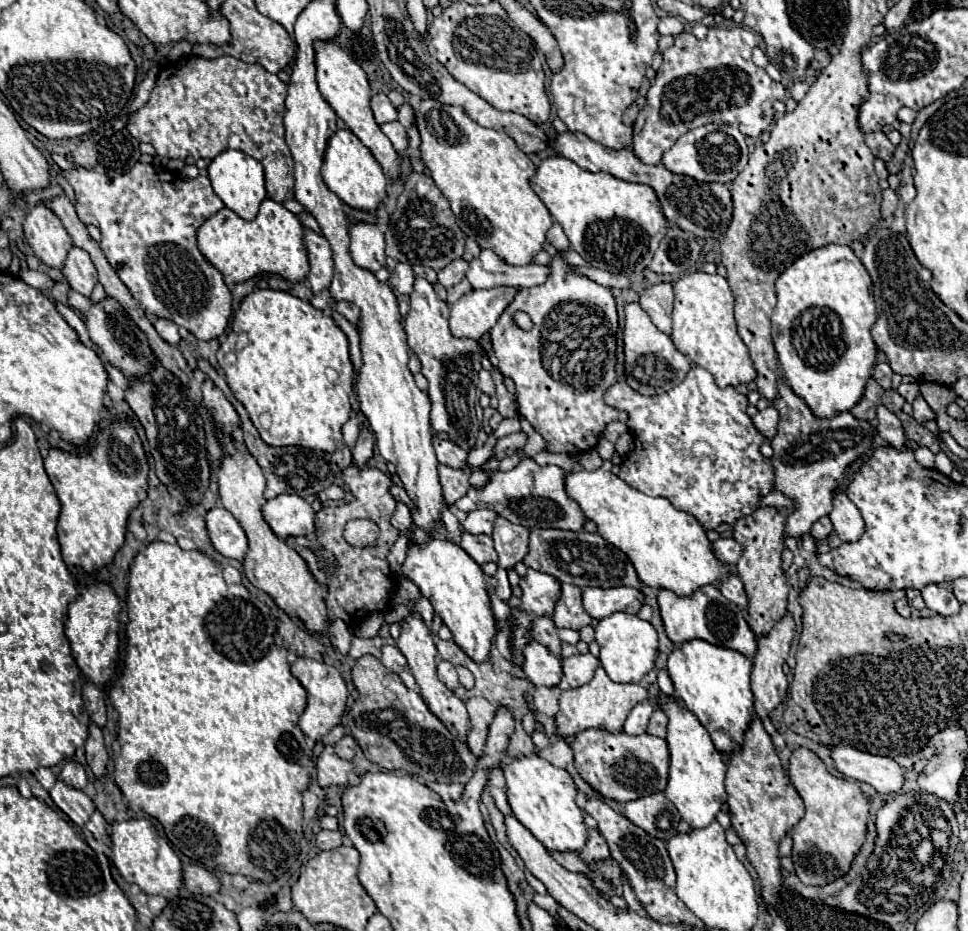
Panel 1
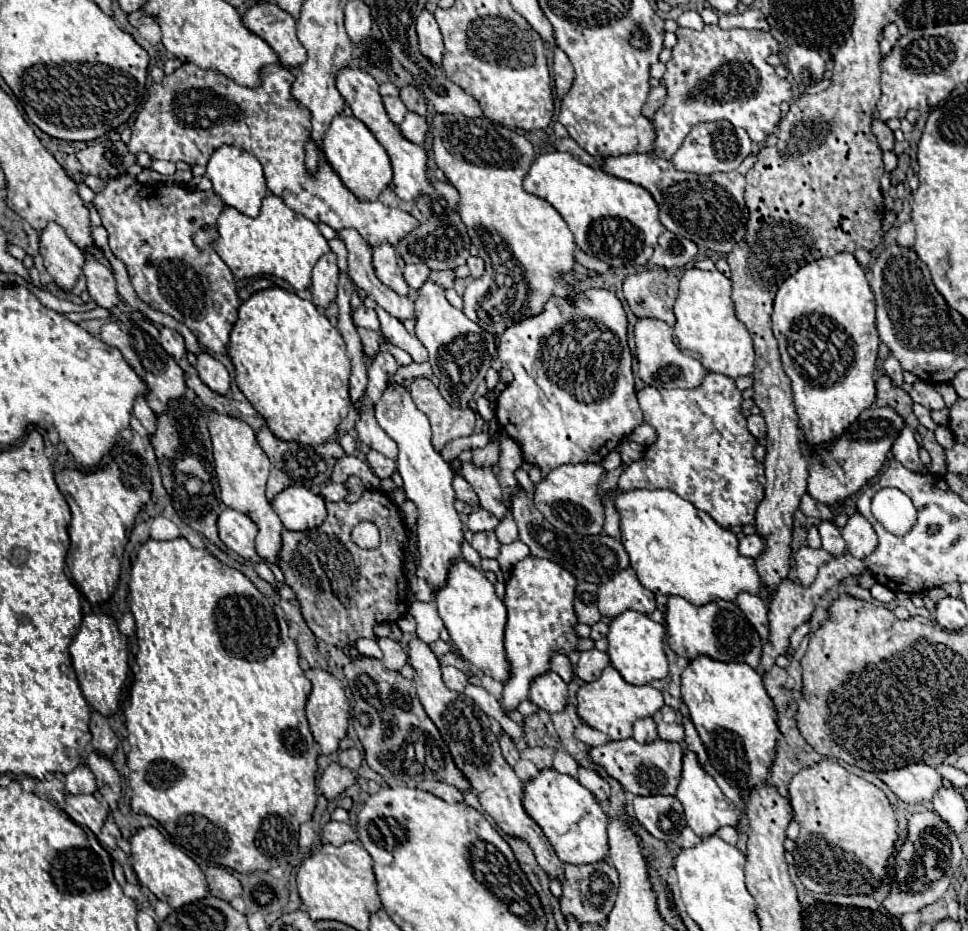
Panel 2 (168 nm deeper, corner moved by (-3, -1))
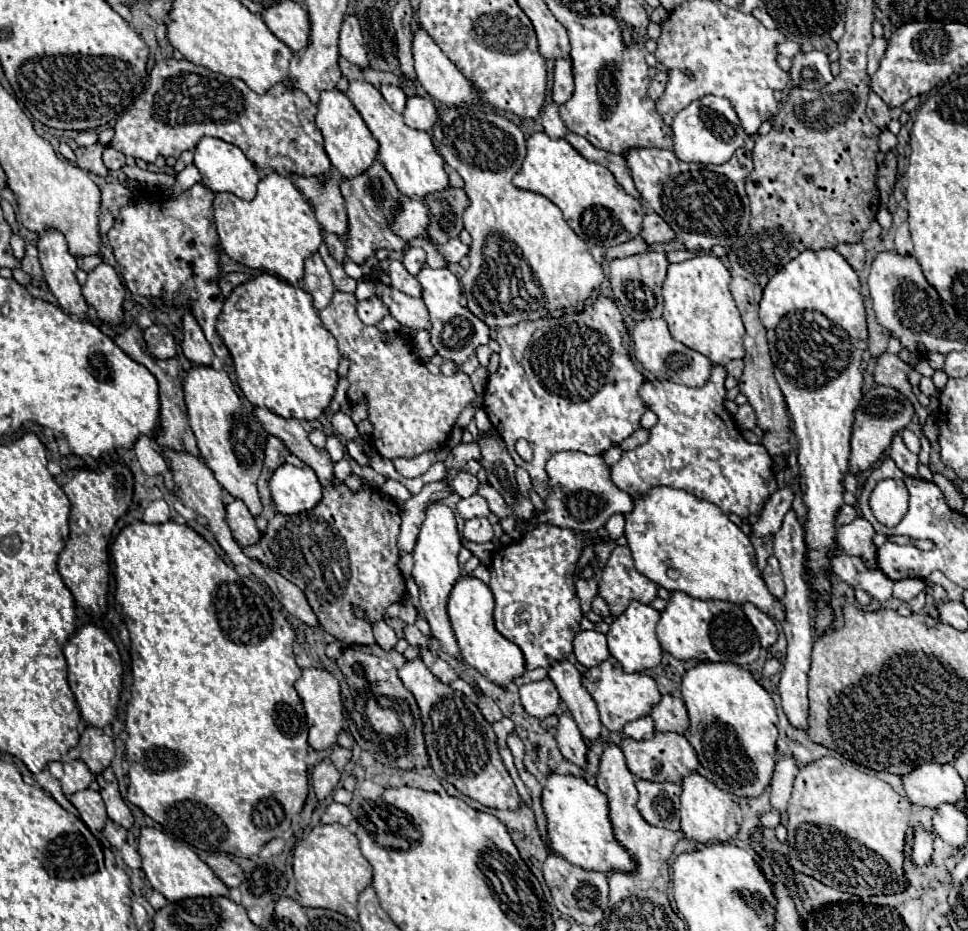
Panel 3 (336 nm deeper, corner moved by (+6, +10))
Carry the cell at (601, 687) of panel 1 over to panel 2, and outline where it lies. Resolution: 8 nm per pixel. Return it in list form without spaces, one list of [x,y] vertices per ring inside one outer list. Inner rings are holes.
[[[608,666],[598,680],[588,682],[578,690],[578,714],[580,714],[580,718],[588,726],[592,726],[594,730],[600,730],[606,736],[610,736],[610,740],[630,738],[632,724],[636,720],[654,716],[654,712],[658,712],[662,706],[664,706],[664,698],[662,698],[660,690],[656,690],[654,686],[648,686],[648,684],[646,686],[628,684],[614,666]]]

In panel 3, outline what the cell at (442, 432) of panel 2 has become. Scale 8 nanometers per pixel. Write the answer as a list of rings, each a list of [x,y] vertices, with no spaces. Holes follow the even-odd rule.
[[[335,291],[331,303],[319,311],[319,317],[321,317],[323,325],[337,339],[341,355],[351,361],[351,367],[347,373],[351,387],[347,391],[347,397],[353,403],[357,403],[361,397],[367,397],[367,401],[369,401],[369,419],[373,423],[373,435],[371,435],[373,447],[377,449],[377,453],[381,457],[387,457],[387,459],[395,459],[395,457],[411,459],[423,451],[443,447],[447,443],[447,437],[449,437],[451,427],[455,425],[459,413],[467,407],[469,401],[475,399],[475,391],[471,387],[469,377],[463,371],[457,371],[451,377],[445,377],[443,373],[439,373],[439,375],[429,373],[429,369],[413,353],[409,339],[405,335],[401,335],[397,331],[381,333],[377,327],[365,325],[355,313],[355,303],[357,303],[355,295]]]

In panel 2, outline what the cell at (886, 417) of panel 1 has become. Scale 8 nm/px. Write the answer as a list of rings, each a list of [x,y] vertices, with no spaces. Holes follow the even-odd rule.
[[[908,426],[900,432],[896,442],[892,444],[892,454],[904,468],[908,468],[912,472],[920,472],[920,474],[928,472],[928,468],[918,458],[918,442]]]

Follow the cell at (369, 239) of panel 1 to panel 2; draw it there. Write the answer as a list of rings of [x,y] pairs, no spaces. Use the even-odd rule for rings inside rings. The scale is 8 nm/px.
[[[382,244],[382,246],[374,248],[374,268],[376,268],[376,276],[388,288],[392,288],[400,296],[408,296],[410,288],[408,288],[408,284],[406,284],[406,280],[402,276],[402,270],[398,268],[394,246]]]

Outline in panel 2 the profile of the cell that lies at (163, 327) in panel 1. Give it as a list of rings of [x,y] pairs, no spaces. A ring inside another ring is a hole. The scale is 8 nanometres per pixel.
[[[162,328],[160,334],[162,334],[162,340],[160,340],[162,348],[164,348],[176,362],[180,362],[180,358],[186,354],[184,338],[182,338],[176,330],[172,330],[172,328]]]

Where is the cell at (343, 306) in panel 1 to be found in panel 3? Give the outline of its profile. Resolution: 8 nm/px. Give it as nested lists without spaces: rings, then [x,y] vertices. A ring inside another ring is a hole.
[[[371,297],[357,303],[357,315],[365,325],[375,325],[383,319],[383,315],[387,315],[387,309],[377,297]]]

